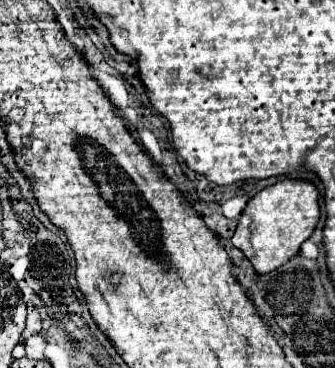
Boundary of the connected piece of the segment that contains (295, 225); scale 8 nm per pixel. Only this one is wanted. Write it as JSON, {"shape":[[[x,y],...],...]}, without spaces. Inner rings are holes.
{"shape":[[[283,179],[271,187],[259,191],[253,199],[249,199],[245,211],[241,213],[239,225],[231,243],[243,251],[243,255],[251,261],[257,275],[265,275],[285,265],[293,255],[299,253],[299,247],[305,239],[311,237],[317,221],[319,221],[319,191],[309,181]]]}

